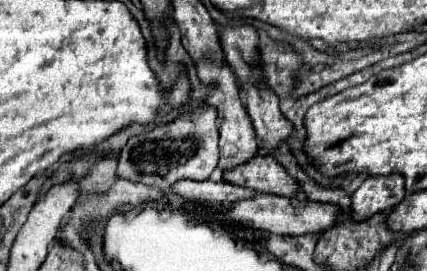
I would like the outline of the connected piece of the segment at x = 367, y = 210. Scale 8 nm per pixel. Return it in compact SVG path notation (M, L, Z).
M394 173L390 177L368 177L352 193L350 199L350 211L354 221L370 219L376 213L386 213L404 199L402 175Z

